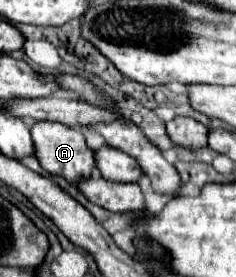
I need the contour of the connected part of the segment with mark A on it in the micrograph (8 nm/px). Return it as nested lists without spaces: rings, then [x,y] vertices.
[[[36,122],[32,128],[32,140],[36,144],[36,158],[40,166],[44,166],[46,172],[66,178],[70,184],[76,184],[78,180],[90,178],[96,168],[96,154],[90,150],[84,142],[84,136],[74,132],[72,128],[58,124],[58,122]]]

